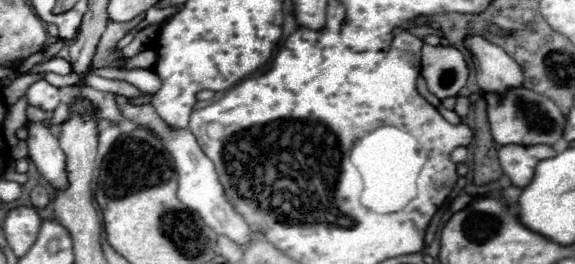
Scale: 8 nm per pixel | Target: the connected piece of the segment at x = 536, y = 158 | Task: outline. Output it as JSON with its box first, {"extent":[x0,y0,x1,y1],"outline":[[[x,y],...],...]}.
{"extent":[498,144,556,188],"outline":[[[510,144],[498,150],[498,160],[504,174],[512,180],[514,186],[520,188],[526,188],[532,182],[536,164],[552,156],[556,156],[556,150],[548,144],[538,144],[538,146]]]}

